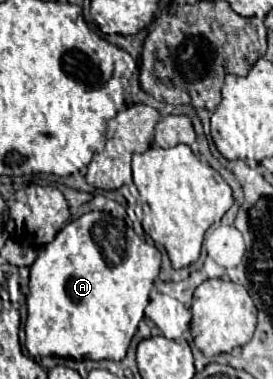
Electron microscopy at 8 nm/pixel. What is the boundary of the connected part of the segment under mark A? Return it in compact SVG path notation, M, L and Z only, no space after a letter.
M90 211L76 221L70 221L52 243L44 245L38 259L30 266L29 294L26 297L27 319L25 347L32 357L56 355L76 361L122 361L128 345L144 317L148 295L160 271L160 251L140 239L132 227L110 213Z

